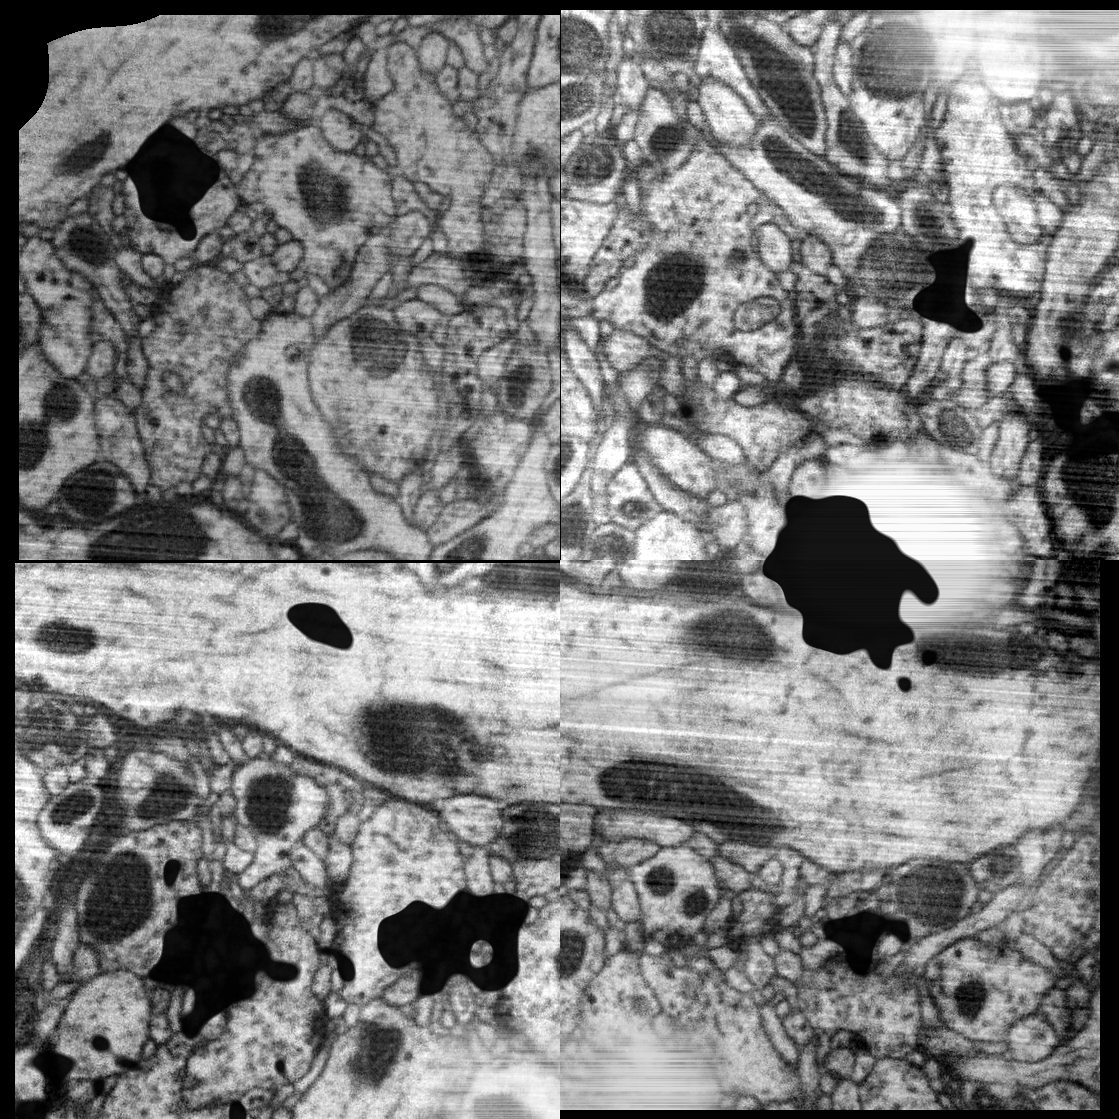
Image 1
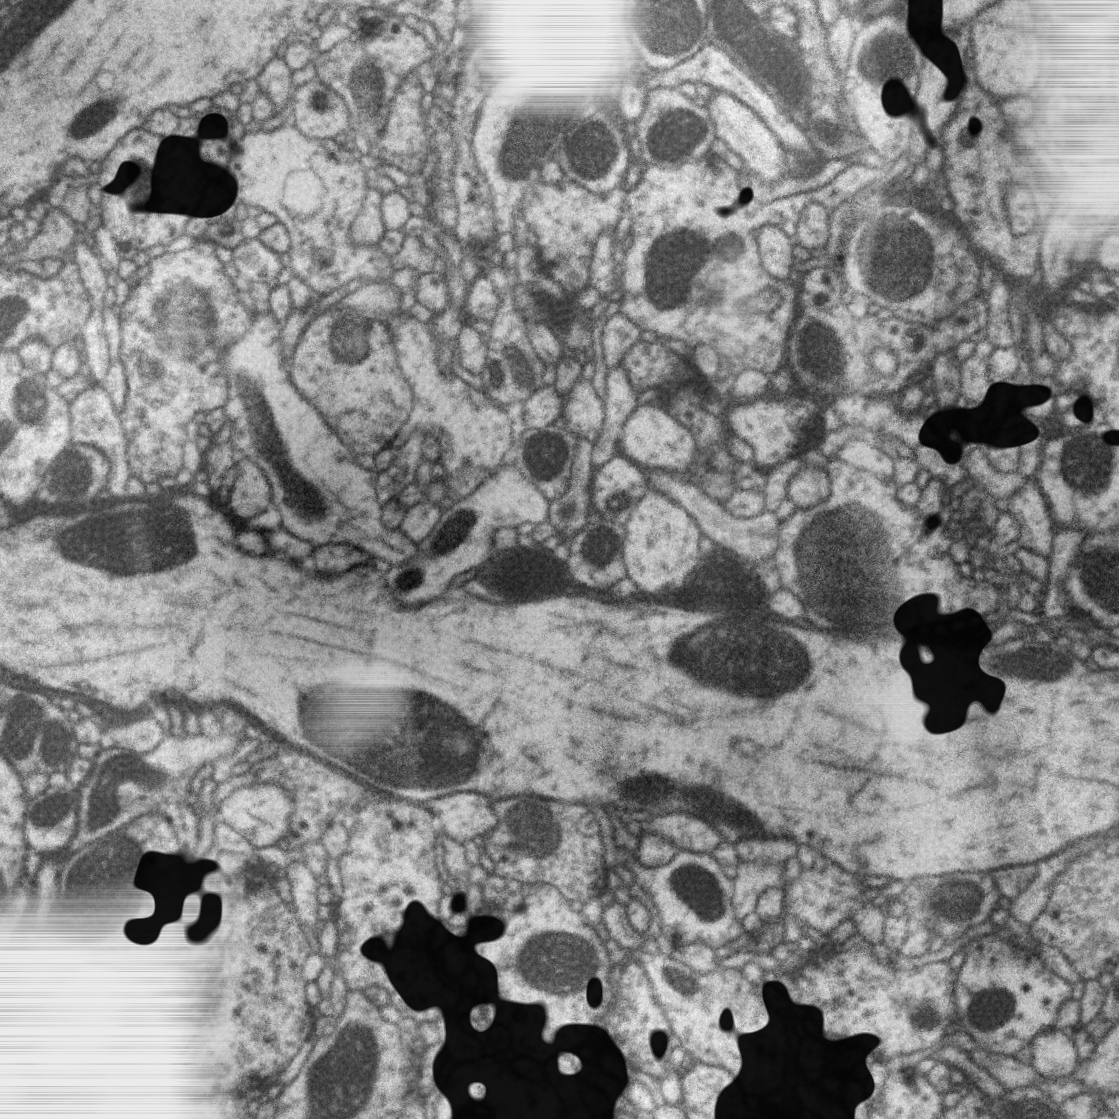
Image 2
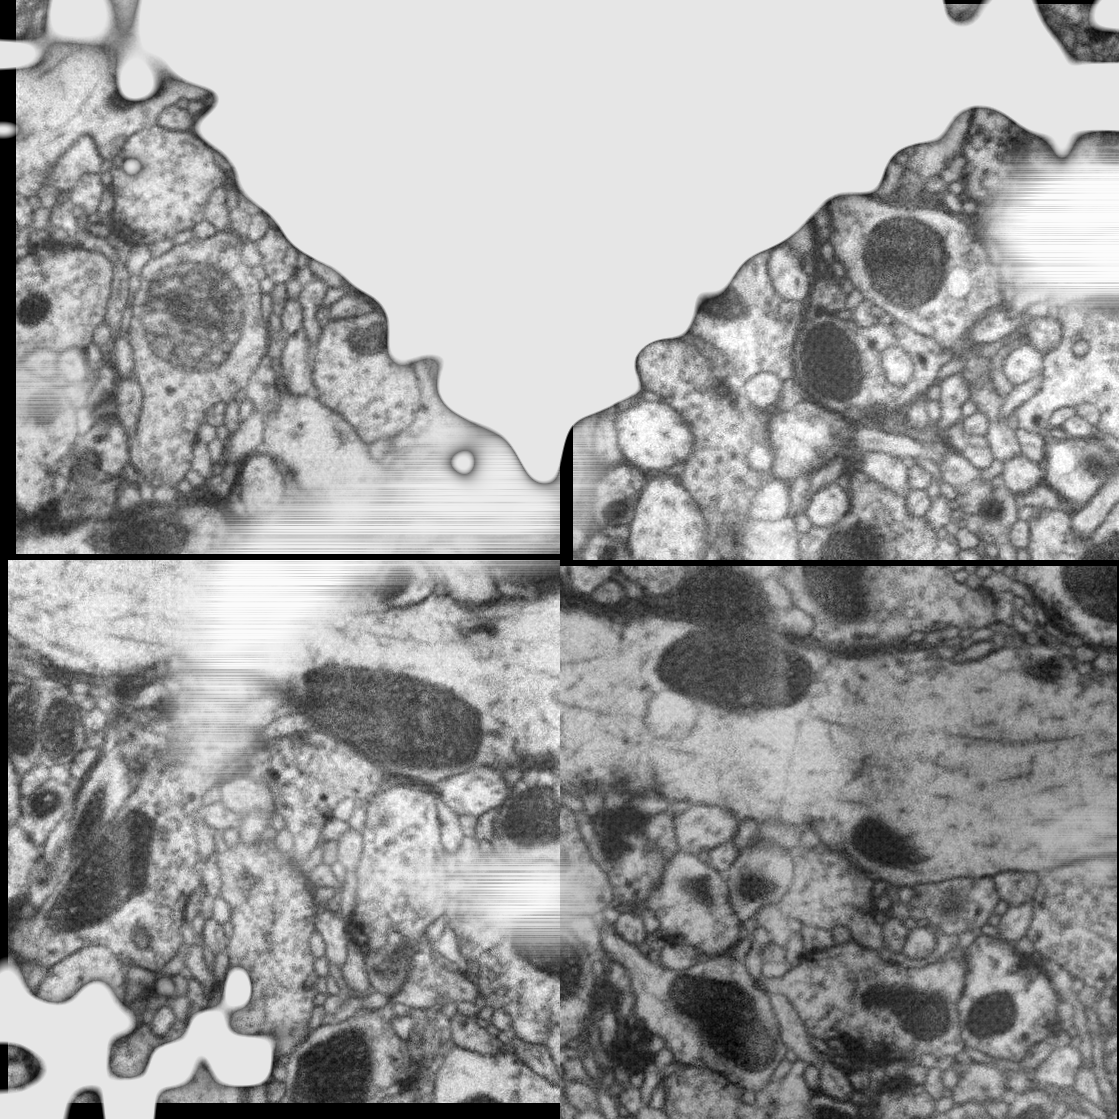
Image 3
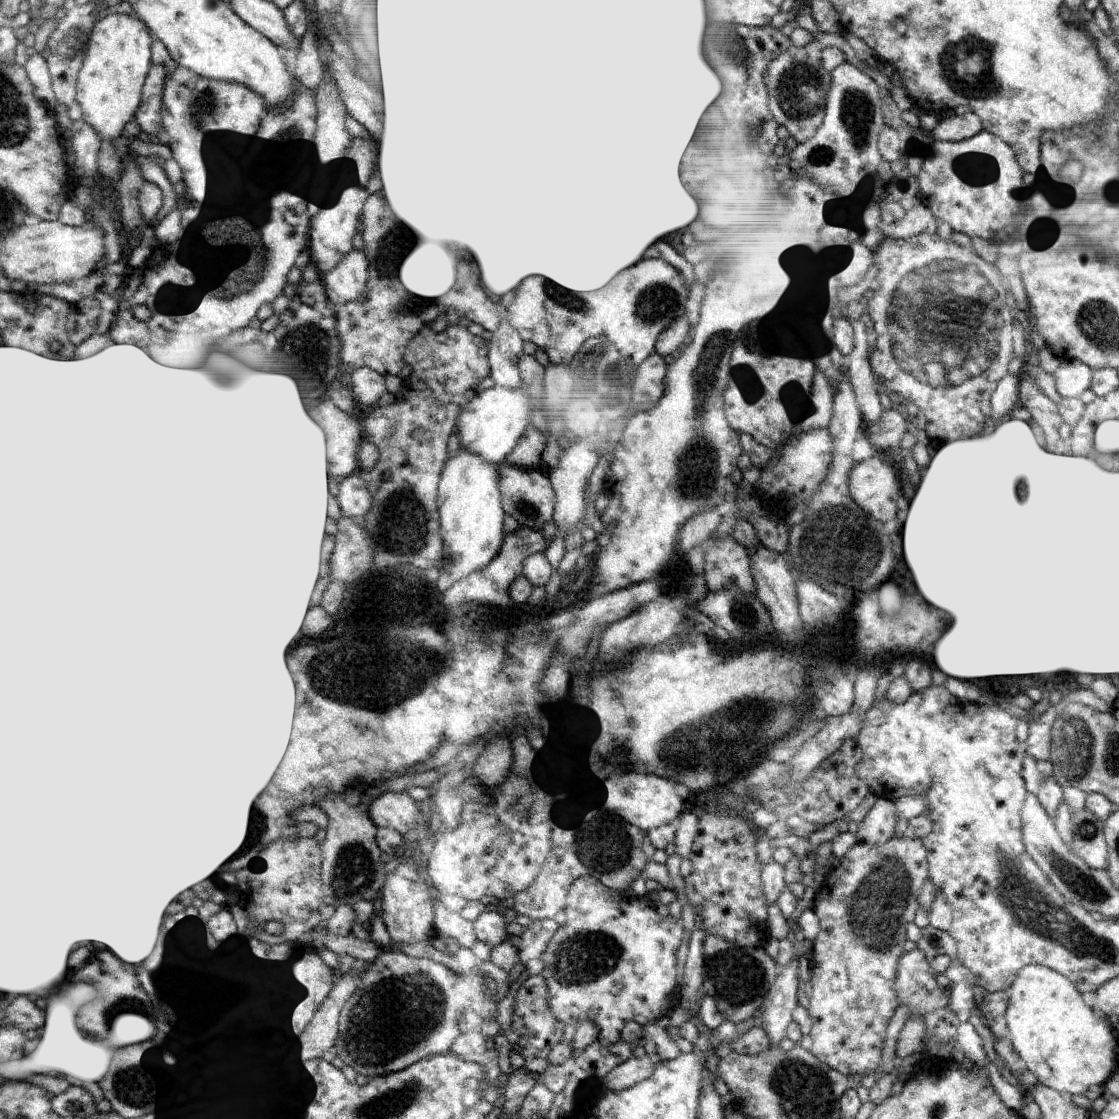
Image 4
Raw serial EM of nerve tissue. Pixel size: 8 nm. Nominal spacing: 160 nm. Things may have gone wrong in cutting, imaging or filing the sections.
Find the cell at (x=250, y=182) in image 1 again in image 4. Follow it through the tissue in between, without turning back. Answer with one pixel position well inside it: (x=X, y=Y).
(x=675, y=461)

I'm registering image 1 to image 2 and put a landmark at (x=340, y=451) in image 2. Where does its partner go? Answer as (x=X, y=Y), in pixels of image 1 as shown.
(x=359, y=466)

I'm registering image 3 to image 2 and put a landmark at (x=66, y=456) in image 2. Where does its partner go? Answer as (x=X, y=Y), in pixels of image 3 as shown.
(x=81, y=450)

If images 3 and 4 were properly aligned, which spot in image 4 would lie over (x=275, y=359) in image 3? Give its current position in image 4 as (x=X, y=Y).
(x=858, y=365)

